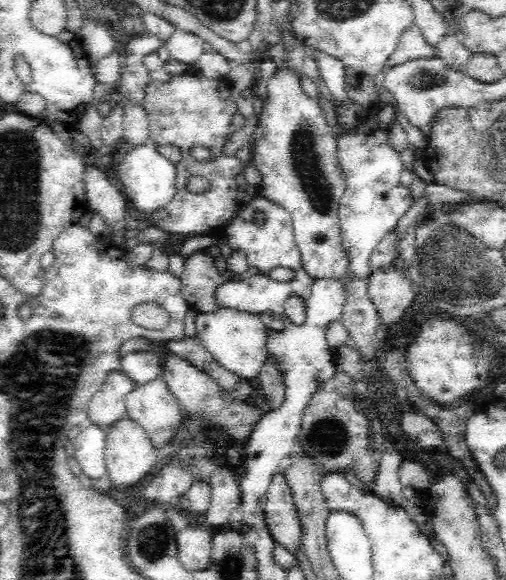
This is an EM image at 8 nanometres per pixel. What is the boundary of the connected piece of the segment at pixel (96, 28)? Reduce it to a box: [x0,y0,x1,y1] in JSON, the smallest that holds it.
[76,20,122,66]

